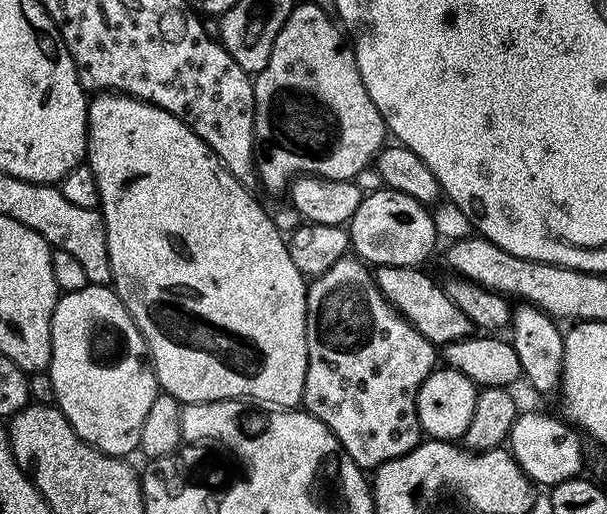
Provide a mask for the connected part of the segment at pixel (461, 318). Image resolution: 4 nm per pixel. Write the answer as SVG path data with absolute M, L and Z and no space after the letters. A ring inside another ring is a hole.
M379 265L375 269L377 290L401 316L406 317L435 347L444 347L470 336L471 326L467 315L447 299L444 288L424 273L424 268L411 266Z

